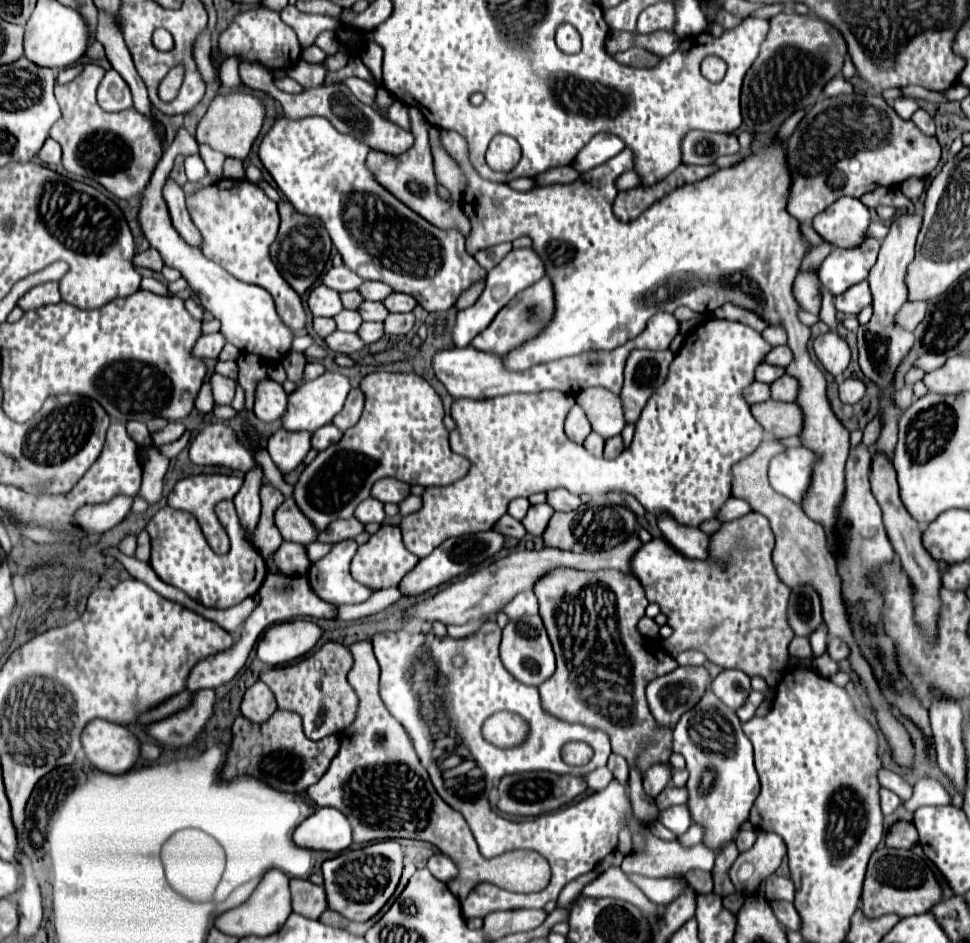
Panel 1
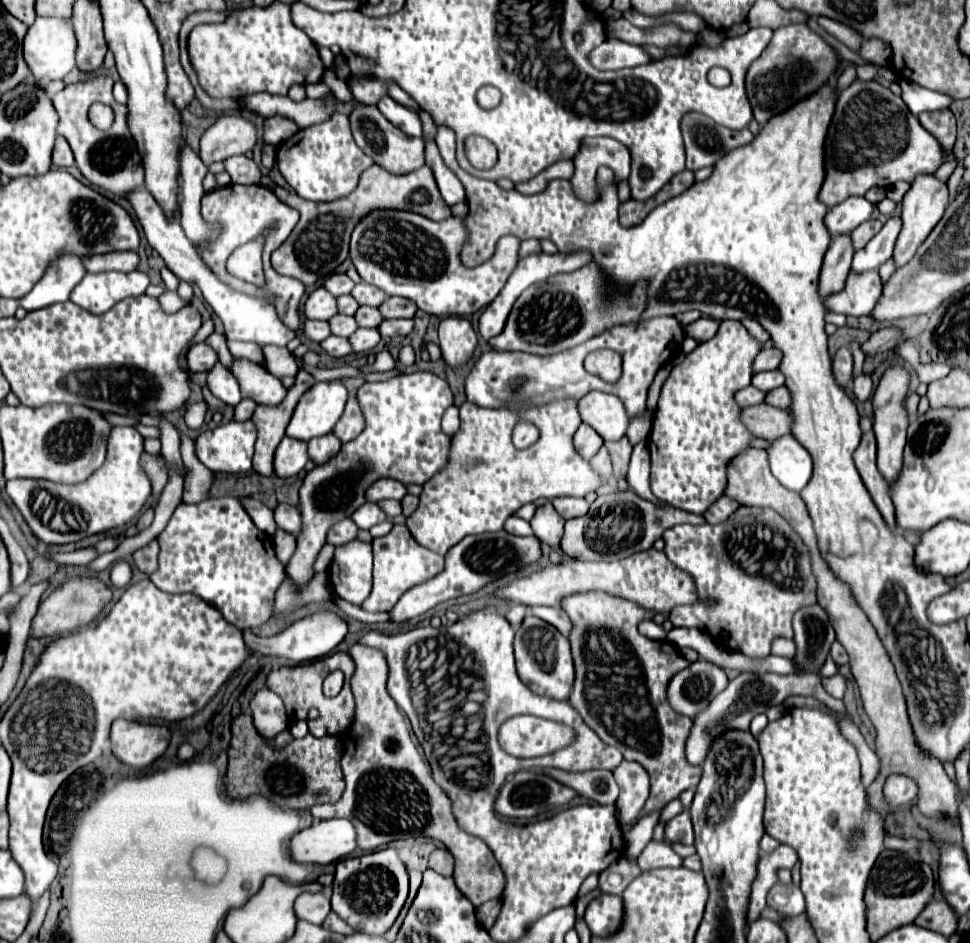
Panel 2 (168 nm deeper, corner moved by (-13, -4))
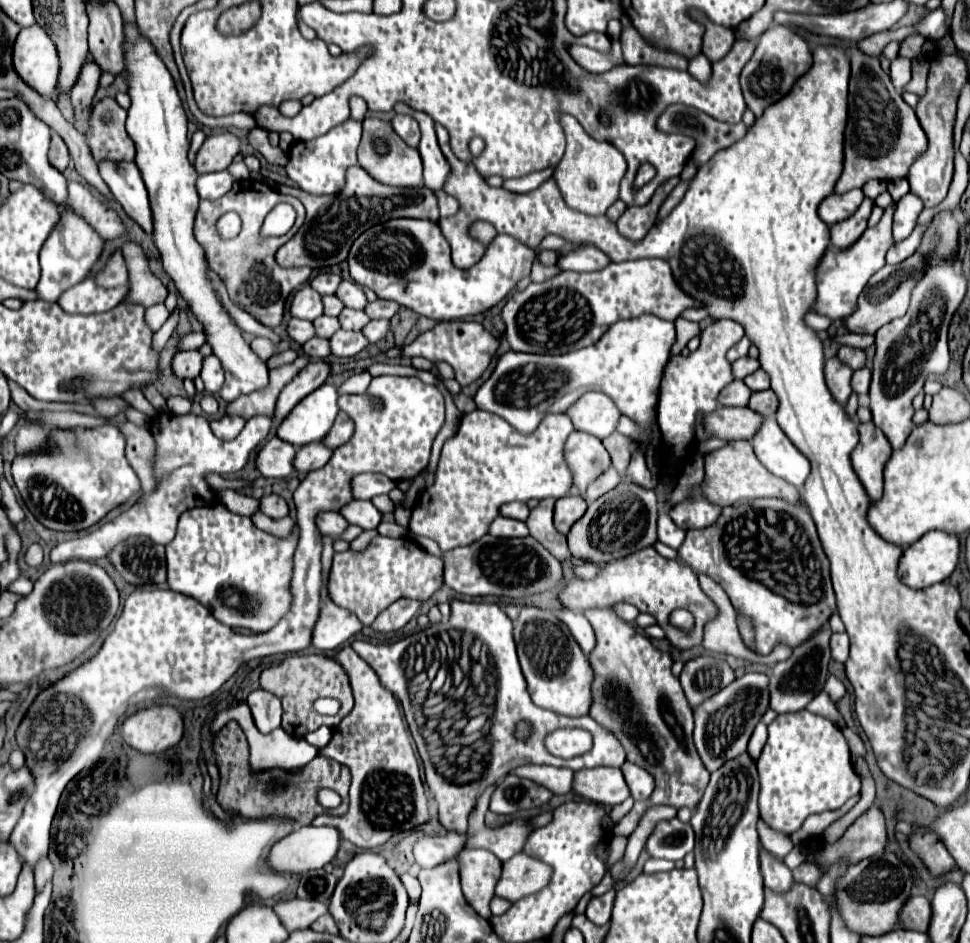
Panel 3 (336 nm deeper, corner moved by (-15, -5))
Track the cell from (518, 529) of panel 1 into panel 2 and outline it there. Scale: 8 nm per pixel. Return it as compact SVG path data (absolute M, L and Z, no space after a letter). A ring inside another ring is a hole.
M510 516L504 524L504 530L510 532L510 534L516 534L516 536L532 536L532 528L526 520L522 518L516 518L516 516Z

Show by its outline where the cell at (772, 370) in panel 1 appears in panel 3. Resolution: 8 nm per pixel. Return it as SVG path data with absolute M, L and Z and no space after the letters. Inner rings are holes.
M758 369L756 373L748 375L748 377L744 379L744 383L746 383L752 391L764 391L764 389L768 389L768 387L770 387L770 375L768 375L766 371Z

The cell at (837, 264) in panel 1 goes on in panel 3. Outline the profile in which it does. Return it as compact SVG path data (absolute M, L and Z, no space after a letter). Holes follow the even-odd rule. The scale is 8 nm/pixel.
M908 193L904 195L898 203L896 203L896 211L894 211L894 227L892 227L892 245L898 245L900 241L904 241L914 225L916 225L916 219L922 211L922 203L916 195Z

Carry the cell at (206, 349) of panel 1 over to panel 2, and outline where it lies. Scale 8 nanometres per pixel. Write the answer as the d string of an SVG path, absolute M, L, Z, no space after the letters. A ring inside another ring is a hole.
M202 342L202 344L196 344L188 350L186 362L188 362L188 370L194 374L196 372L208 372L218 362L218 356L208 344Z

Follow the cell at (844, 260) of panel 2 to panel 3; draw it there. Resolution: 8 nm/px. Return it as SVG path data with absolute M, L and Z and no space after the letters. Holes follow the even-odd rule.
M864 199L862 205L858 207L858 211L852 217L848 217L846 221L840 221L840 223L830 227L832 245L838 251L844 251L846 247L852 247L860 239L860 235L866 231L866 221L870 217L872 205L874 205L872 199Z

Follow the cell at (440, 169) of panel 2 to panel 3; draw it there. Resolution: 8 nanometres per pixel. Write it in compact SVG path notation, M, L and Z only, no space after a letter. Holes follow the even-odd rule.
M396 103L394 107L396 113L404 113L410 115L418 121L420 131L422 131L422 139L420 139L420 155L424 161L424 185L430 187L432 191L442 191L448 175L450 175L450 165L444 159L440 147L438 147L438 139L436 139L436 131L434 131L434 121L430 115L416 111L412 107L408 107L406 103Z

